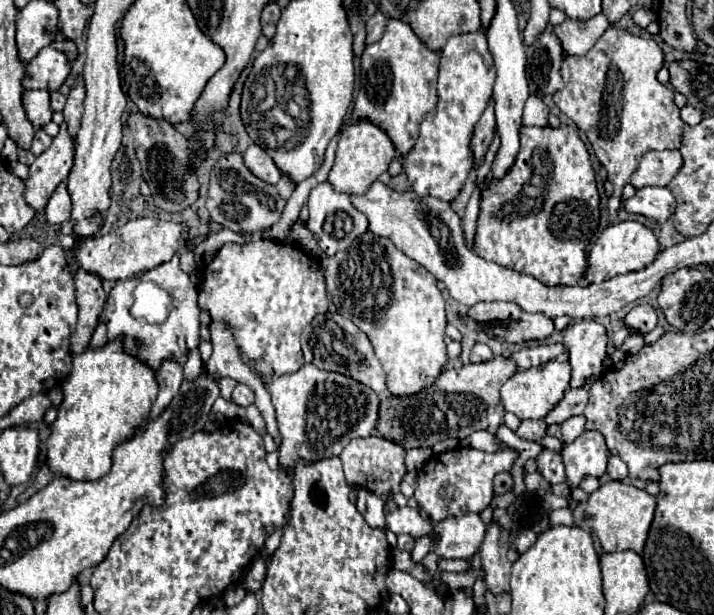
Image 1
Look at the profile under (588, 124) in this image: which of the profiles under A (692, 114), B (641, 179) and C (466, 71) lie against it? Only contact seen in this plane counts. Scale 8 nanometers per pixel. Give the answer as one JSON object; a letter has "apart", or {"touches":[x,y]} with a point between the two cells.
{"A":{"touches":[681,118]},"B":{"touches":[646,152]},"C":"apart"}

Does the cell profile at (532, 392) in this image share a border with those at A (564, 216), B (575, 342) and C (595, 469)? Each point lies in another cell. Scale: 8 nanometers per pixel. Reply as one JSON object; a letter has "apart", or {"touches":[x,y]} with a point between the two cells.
{"A":"apart","B":{"touches":[570,371]},"C":"apart"}

